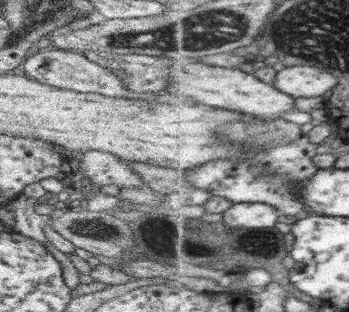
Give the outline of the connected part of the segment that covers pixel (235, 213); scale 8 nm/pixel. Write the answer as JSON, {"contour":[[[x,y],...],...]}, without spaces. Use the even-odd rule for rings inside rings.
{"contour":[[[243,202],[234,204],[224,212],[221,221],[239,229],[267,229],[279,223],[281,212],[268,203]]]}

